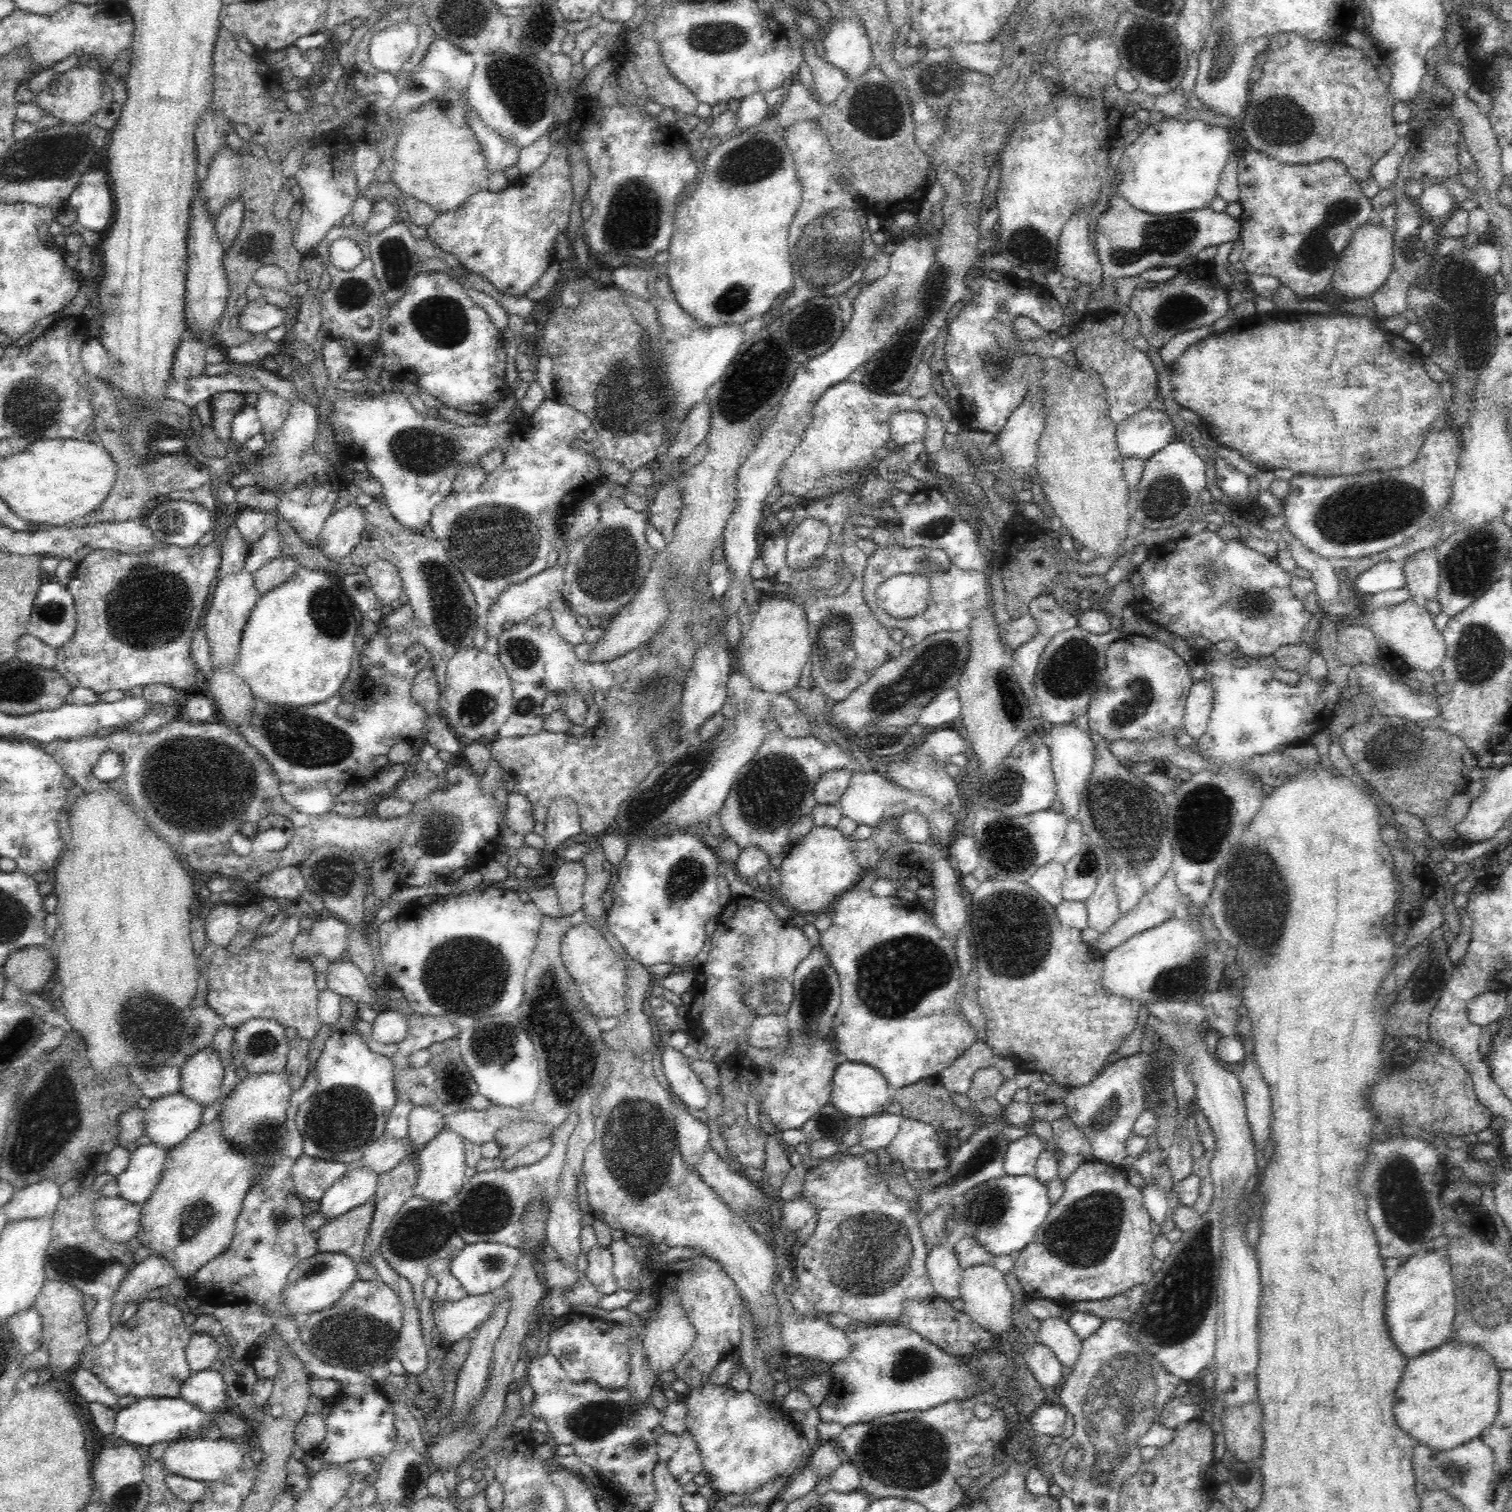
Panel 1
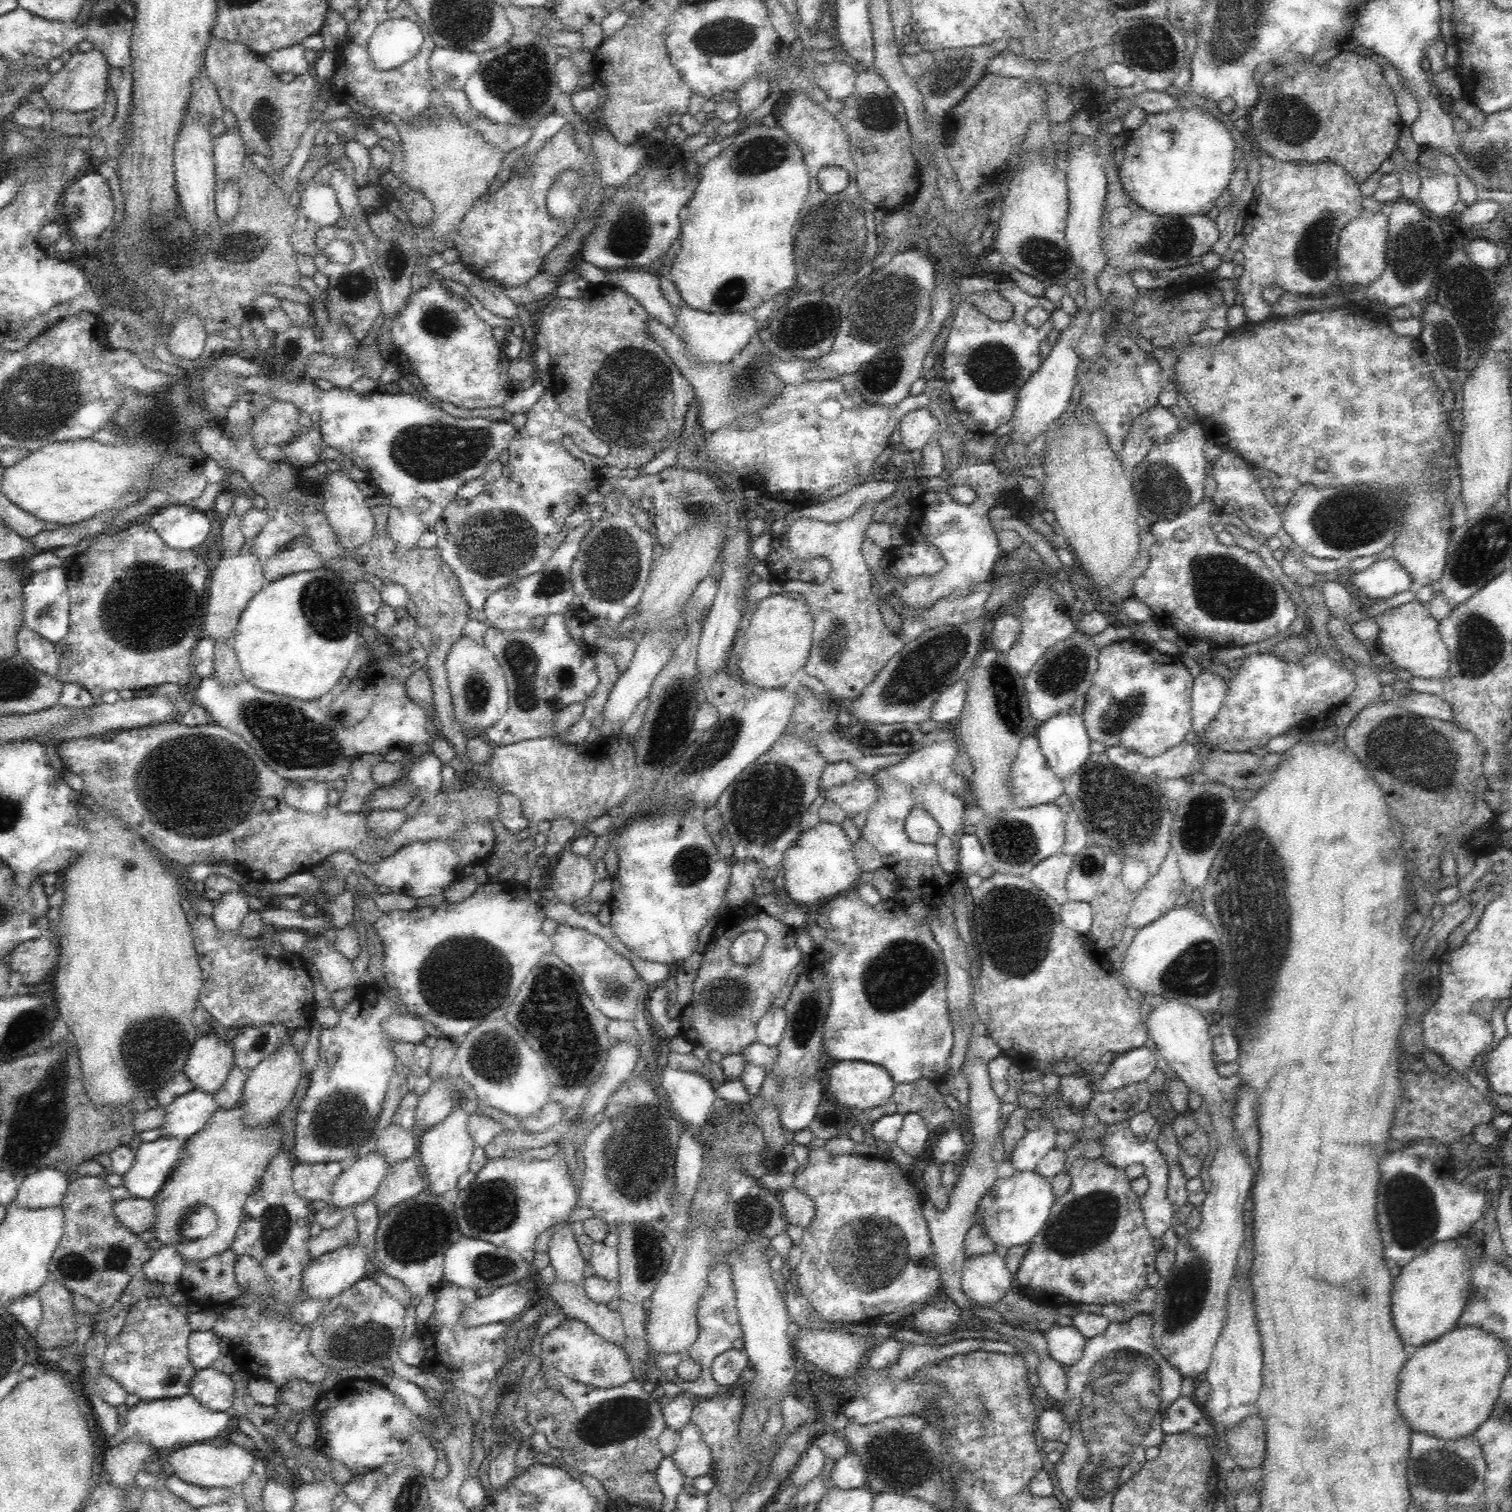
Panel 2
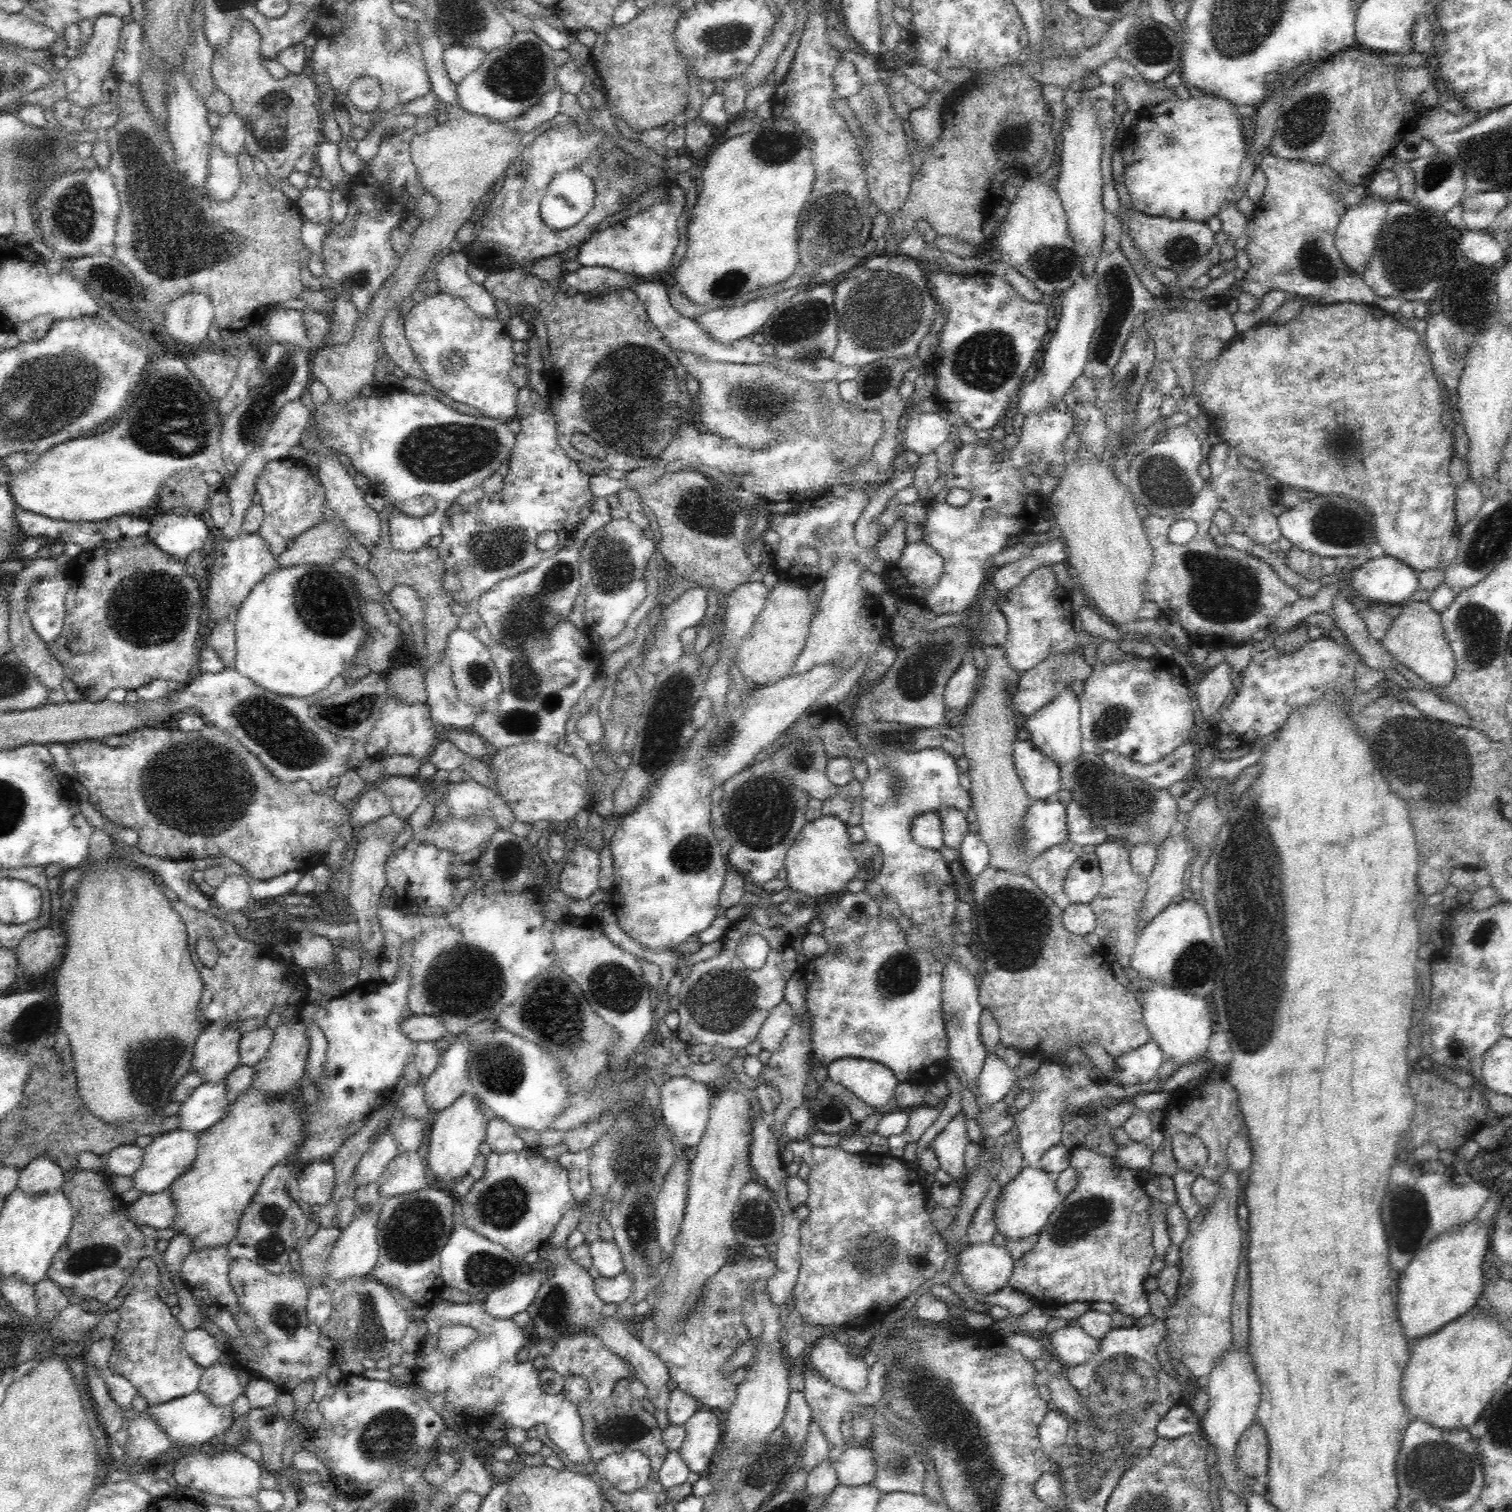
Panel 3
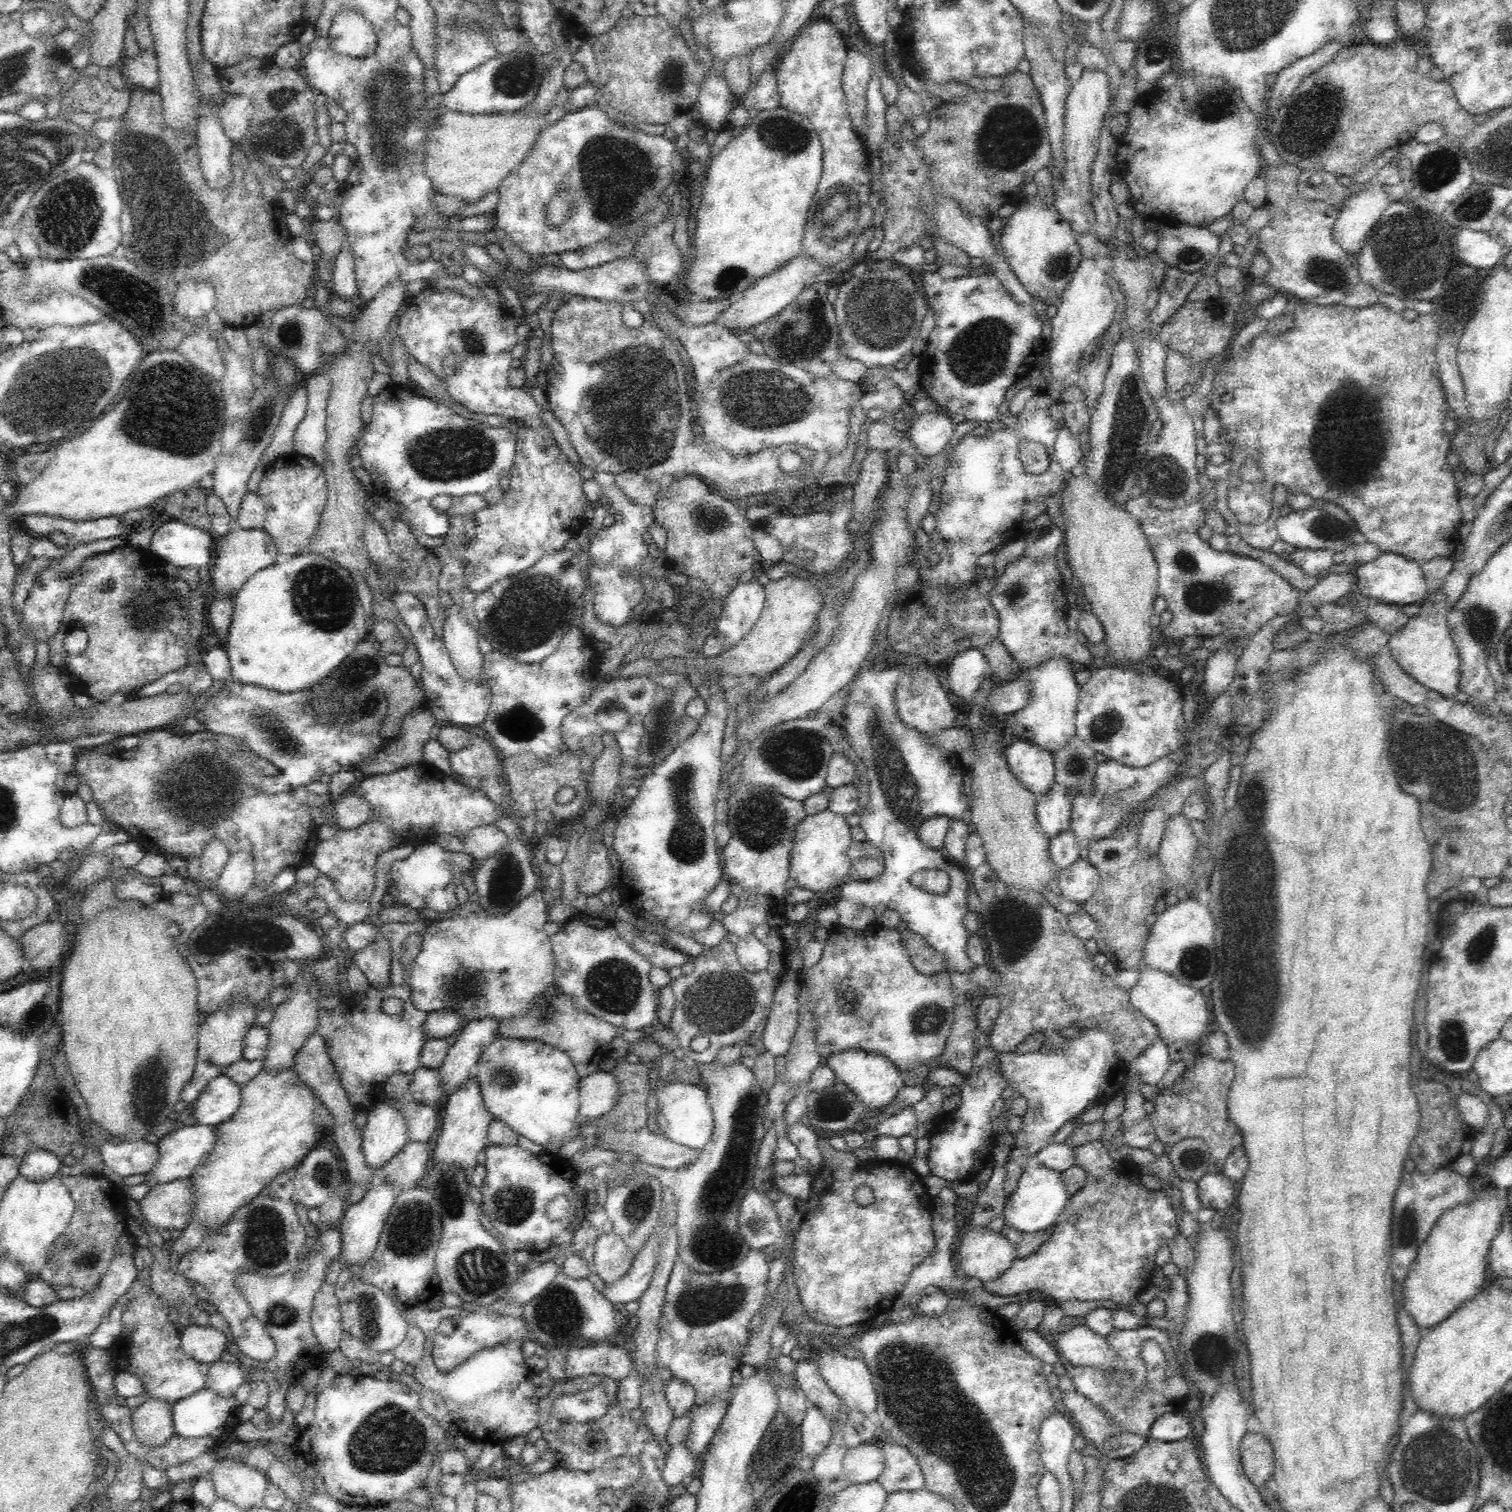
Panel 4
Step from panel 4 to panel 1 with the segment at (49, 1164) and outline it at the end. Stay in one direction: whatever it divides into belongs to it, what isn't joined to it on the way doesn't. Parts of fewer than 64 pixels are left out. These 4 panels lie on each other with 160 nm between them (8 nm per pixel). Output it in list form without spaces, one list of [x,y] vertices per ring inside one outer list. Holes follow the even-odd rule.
[[[42,1180],[16,1190],[2,1210],[9,1224],[25,1220],[44,1220],[54,1217],[61,1198],[60,1187],[54,1180]]]

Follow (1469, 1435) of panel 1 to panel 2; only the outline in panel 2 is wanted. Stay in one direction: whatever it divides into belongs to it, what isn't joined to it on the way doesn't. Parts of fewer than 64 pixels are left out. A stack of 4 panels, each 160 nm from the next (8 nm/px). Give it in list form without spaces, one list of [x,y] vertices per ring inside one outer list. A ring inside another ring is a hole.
[[[1457,1326],[1428,1345],[1419,1347],[1413,1355],[1399,1374],[1396,1396],[1399,1413],[1410,1423],[1410,1428],[1443,1441],[1455,1441],[1476,1432],[1490,1416],[1501,1391],[1501,1382],[1508,1374],[1510,1367],[1506,1345],[1490,1331],[1472,1326]]]

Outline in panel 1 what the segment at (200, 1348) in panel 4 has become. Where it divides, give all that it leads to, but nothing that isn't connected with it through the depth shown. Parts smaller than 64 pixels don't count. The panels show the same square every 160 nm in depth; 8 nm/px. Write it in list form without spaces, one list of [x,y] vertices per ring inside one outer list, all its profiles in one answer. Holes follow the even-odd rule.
[[[193,1333],[185,1351],[191,1372],[206,1370],[217,1361],[220,1345],[213,1336]]]

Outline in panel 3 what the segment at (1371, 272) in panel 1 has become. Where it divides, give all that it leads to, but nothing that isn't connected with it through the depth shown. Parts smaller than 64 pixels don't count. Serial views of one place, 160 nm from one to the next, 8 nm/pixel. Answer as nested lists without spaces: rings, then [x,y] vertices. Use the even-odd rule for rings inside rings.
[[[1374,197],[1367,198],[1361,203],[1349,206],[1338,223],[1335,232],[1335,248],[1350,272],[1354,272],[1358,276],[1361,276],[1362,272],[1370,266],[1370,260],[1375,254],[1375,246],[1387,215],[1388,202]]]

